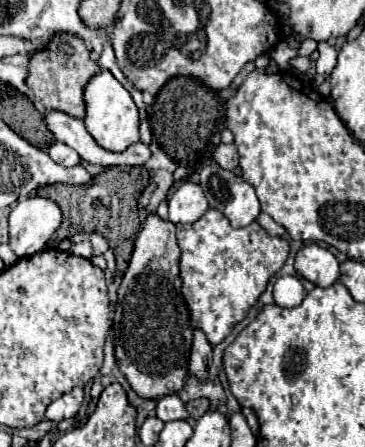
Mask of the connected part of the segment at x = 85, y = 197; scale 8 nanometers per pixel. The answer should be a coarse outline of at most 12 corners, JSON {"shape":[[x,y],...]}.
{"shape":[[144,166],[44,186],[62,210],[50,246],[98,232],[126,272],[140,232]]}

